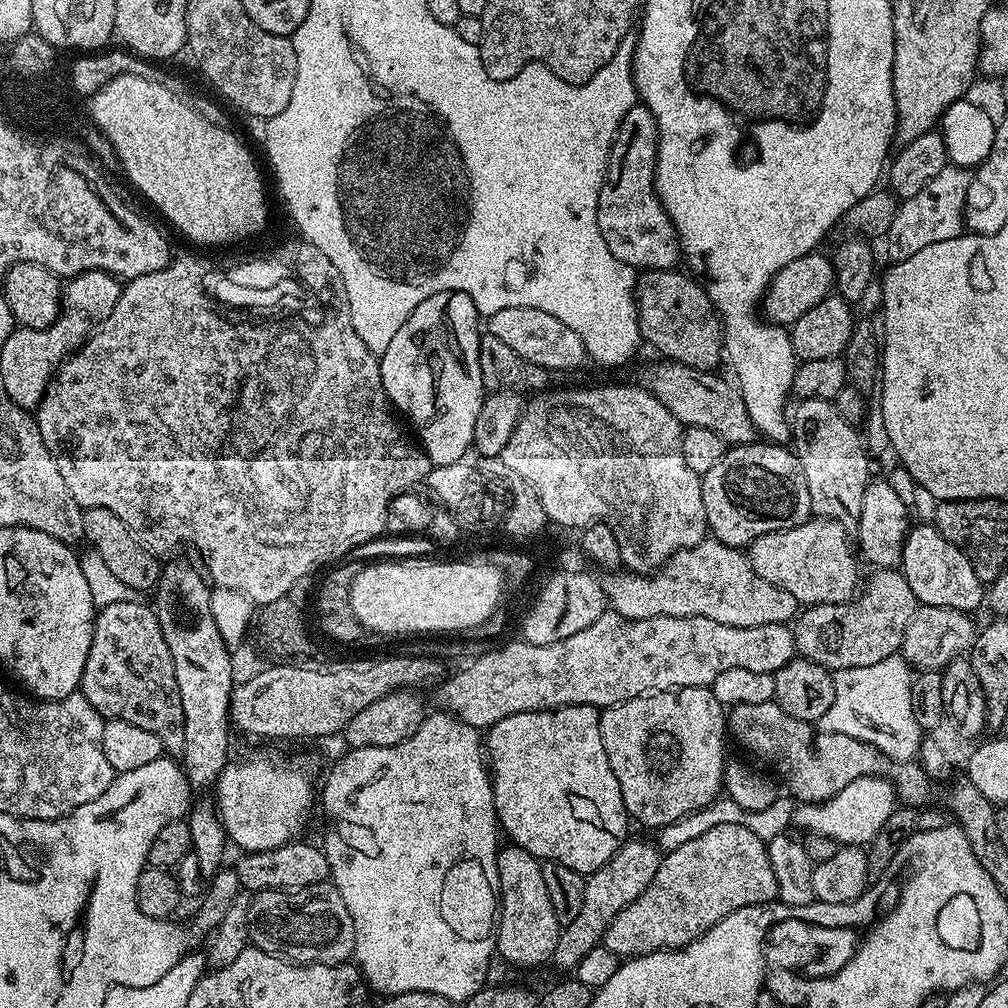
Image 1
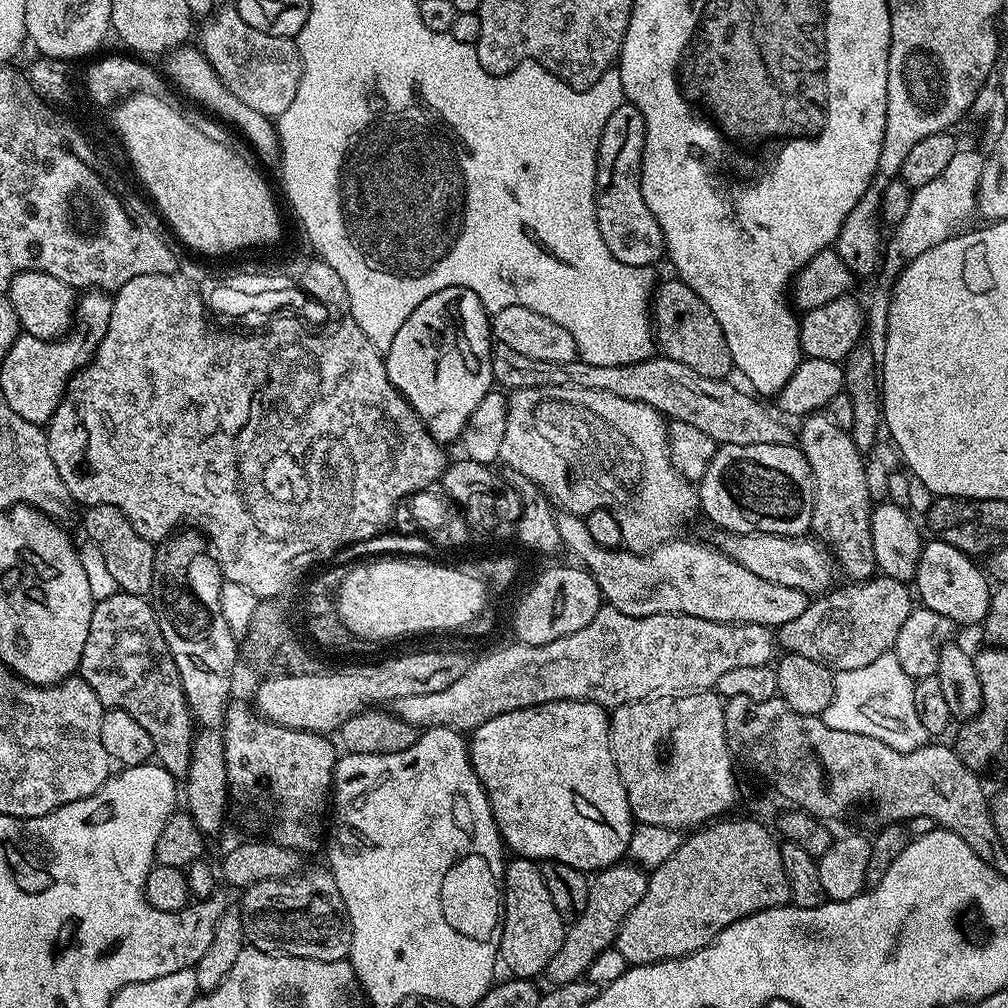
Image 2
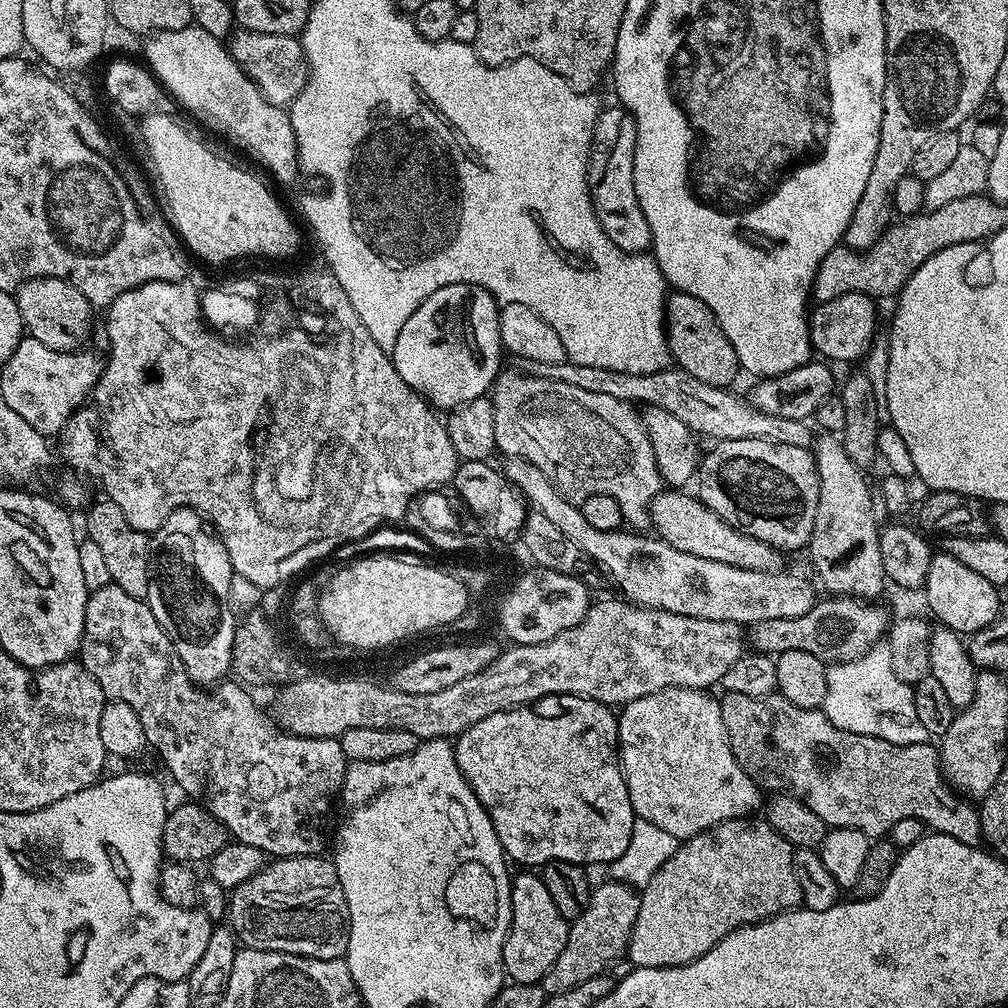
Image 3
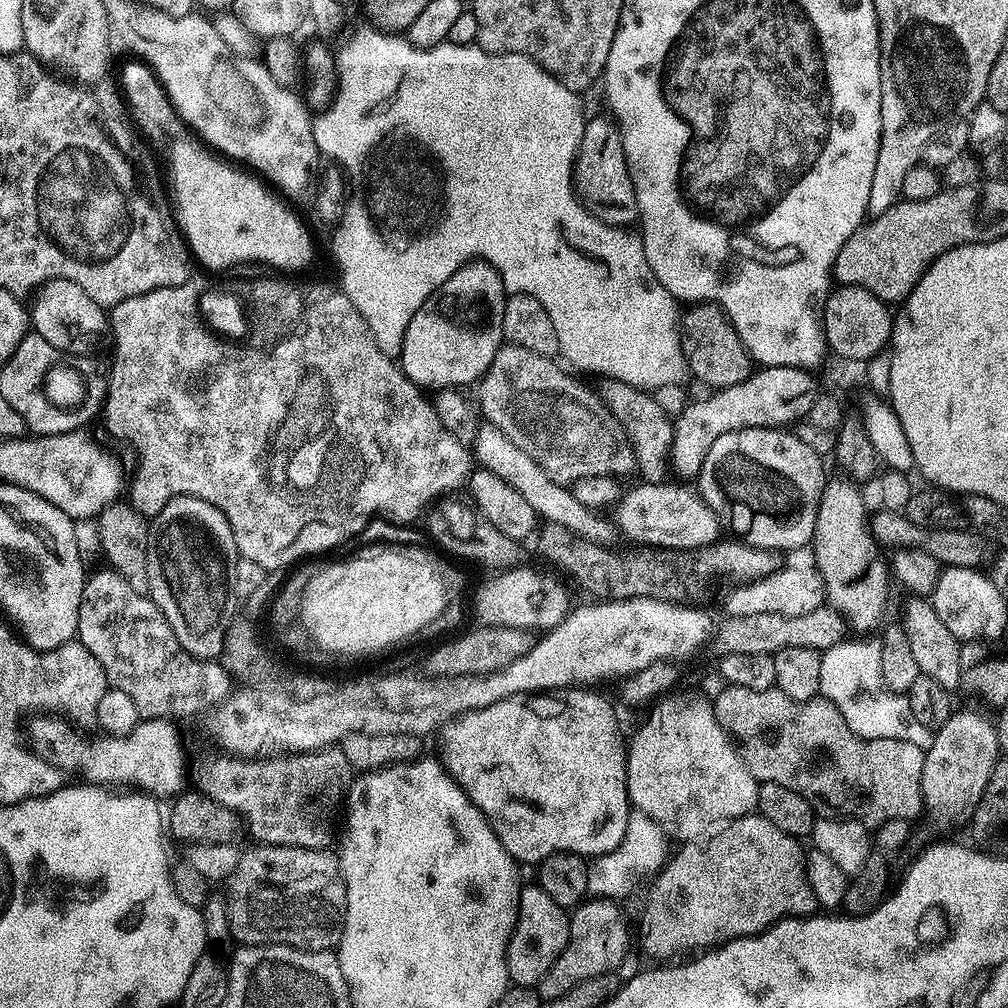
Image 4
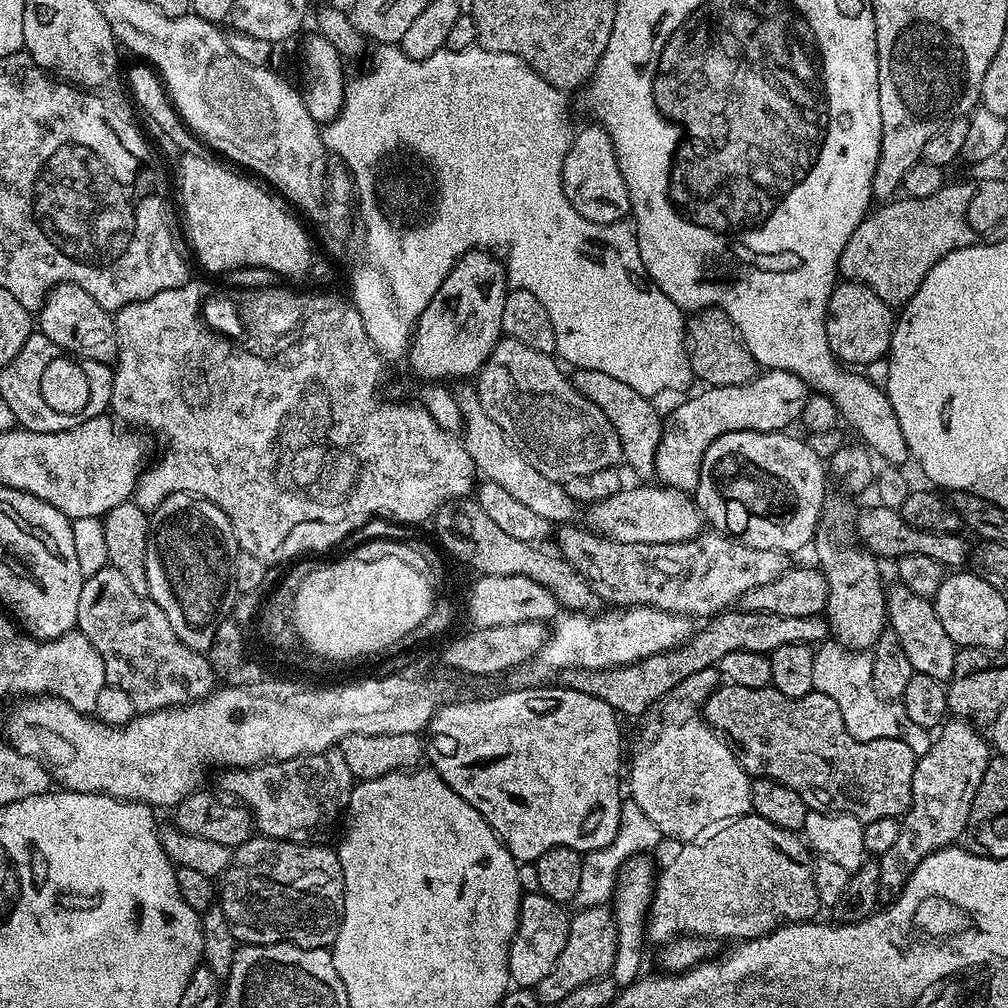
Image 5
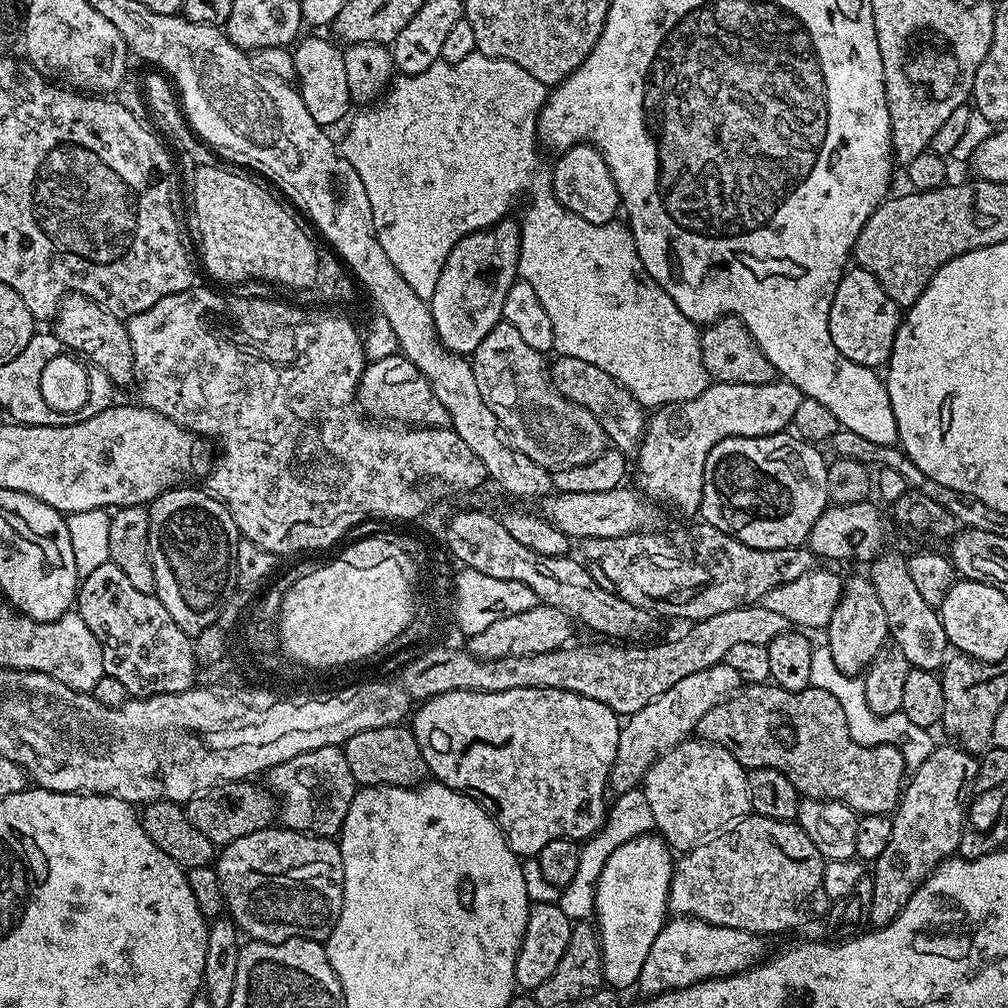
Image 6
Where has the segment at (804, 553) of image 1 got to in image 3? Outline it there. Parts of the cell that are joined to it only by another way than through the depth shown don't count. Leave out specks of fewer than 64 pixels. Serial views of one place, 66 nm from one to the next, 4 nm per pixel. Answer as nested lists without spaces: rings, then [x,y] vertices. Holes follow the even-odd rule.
[[[661,490],[650,505],[651,527],[656,527],[655,535],[671,548],[686,554],[698,554],[698,558],[726,562],[742,570],[778,572],[785,567],[785,553],[781,549],[758,538],[750,538],[750,534],[742,534],[742,530],[718,518],[718,514],[714,514],[714,510],[707,508],[695,495],[687,496],[686,493],[684,490]]]

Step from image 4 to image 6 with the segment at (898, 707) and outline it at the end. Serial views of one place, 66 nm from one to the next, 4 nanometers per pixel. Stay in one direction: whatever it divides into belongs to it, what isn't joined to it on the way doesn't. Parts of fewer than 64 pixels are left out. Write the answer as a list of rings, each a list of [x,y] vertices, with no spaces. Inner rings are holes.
[[[826,646],[813,647],[812,653],[814,659],[810,662],[810,685],[813,688],[826,690],[826,694],[834,694],[834,698],[838,698],[842,711],[846,713],[846,726],[850,730],[850,738],[854,738],[854,742],[858,742],[862,746],[874,746],[875,744],[894,746],[902,754],[905,765],[912,770],[922,766],[922,762],[926,762],[930,758],[934,741],[932,741],[933,733],[929,729],[914,726],[914,722],[910,722],[910,718],[906,718],[901,711],[889,716],[874,714],[874,710],[870,710],[870,706],[866,702],[866,694],[861,681],[849,678],[845,672],[838,670],[838,666],[834,666],[834,658]]]

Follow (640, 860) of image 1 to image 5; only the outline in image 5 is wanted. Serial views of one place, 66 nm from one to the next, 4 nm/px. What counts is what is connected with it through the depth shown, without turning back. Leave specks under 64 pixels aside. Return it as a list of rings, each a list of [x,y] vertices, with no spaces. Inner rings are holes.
[[[611,907],[579,909],[570,919],[570,934],[566,934],[566,946],[562,946],[562,954],[558,954],[554,970],[550,970],[550,974],[535,986],[537,1000],[541,1005],[550,1006],[554,1002],[562,1002],[566,994],[574,994],[574,990],[578,990],[578,986],[586,986],[586,982],[605,979],[611,973],[615,957],[616,926]]]

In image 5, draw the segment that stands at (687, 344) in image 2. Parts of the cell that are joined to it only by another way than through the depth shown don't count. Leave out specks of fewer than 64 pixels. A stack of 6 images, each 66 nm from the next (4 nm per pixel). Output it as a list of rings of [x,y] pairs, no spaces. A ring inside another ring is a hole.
[[[701,308],[699,312],[693,312],[686,320],[686,339],[688,342],[688,357],[690,358],[690,366],[692,367],[692,375],[697,381],[701,380],[701,385],[711,386],[713,388],[721,388],[722,386],[742,386],[746,382],[750,382],[758,374],[758,365],[752,356],[752,349],[746,343],[745,337],[740,335],[737,321],[731,320],[721,308]]]

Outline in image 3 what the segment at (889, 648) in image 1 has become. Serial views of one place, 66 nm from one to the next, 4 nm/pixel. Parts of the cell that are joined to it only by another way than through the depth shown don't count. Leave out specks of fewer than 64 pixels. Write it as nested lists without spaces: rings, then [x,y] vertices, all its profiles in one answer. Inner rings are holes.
[[[855,596],[820,598],[813,608],[806,610],[806,614],[798,614],[798,618],[770,618],[751,625],[747,629],[746,640],[755,651],[765,654],[806,650],[806,654],[814,654],[825,662],[853,660],[866,654],[866,650],[887,633],[890,615],[878,605],[857,600]]]

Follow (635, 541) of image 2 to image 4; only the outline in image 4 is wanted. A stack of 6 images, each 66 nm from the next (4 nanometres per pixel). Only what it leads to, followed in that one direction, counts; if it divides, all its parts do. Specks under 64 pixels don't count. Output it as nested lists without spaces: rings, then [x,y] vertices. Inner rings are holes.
[[[503,351],[494,354],[492,367],[486,370],[483,377],[486,381],[484,383],[488,384],[479,385],[481,388],[478,407],[487,423],[493,424],[502,434],[506,434],[506,438],[510,438],[510,442],[514,442],[518,450],[526,450],[526,454],[530,454],[530,458],[534,458],[534,462],[538,462],[538,466],[542,466],[542,470],[546,470],[546,474],[554,478],[554,482],[565,486],[595,476],[623,478],[622,476],[637,471],[636,449],[632,441],[624,432],[618,418],[597,393],[595,396],[590,389],[584,388],[580,396],[575,396],[564,385],[571,382],[573,373],[561,367],[555,359],[533,352],[512,355],[516,356],[507,356]]]

